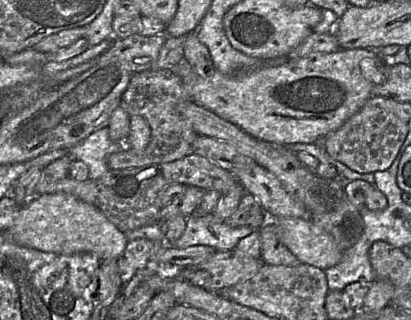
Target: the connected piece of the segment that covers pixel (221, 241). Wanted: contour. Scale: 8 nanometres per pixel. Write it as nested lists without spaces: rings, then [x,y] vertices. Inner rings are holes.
[[[193,213],[186,218],[185,230],[171,246],[186,248],[206,245],[213,247],[216,251],[229,251],[253,230],[254,228],[251,227],[231,227],[217,218],[214,213],[203,216]]]

